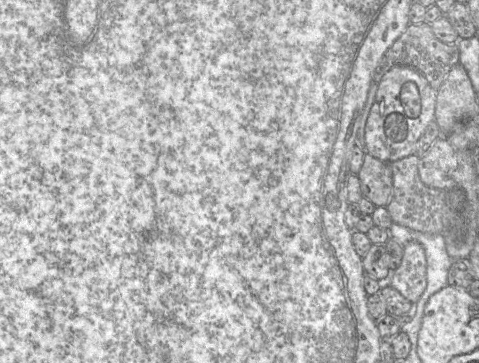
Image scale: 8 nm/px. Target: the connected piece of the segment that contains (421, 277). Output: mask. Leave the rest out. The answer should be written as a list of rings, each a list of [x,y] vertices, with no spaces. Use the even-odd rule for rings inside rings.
[[[411,241],[403,246],[399,267],[392,271],[390,286],[411,303],[416,303],[426,289],[426,255],[423,246]]]

